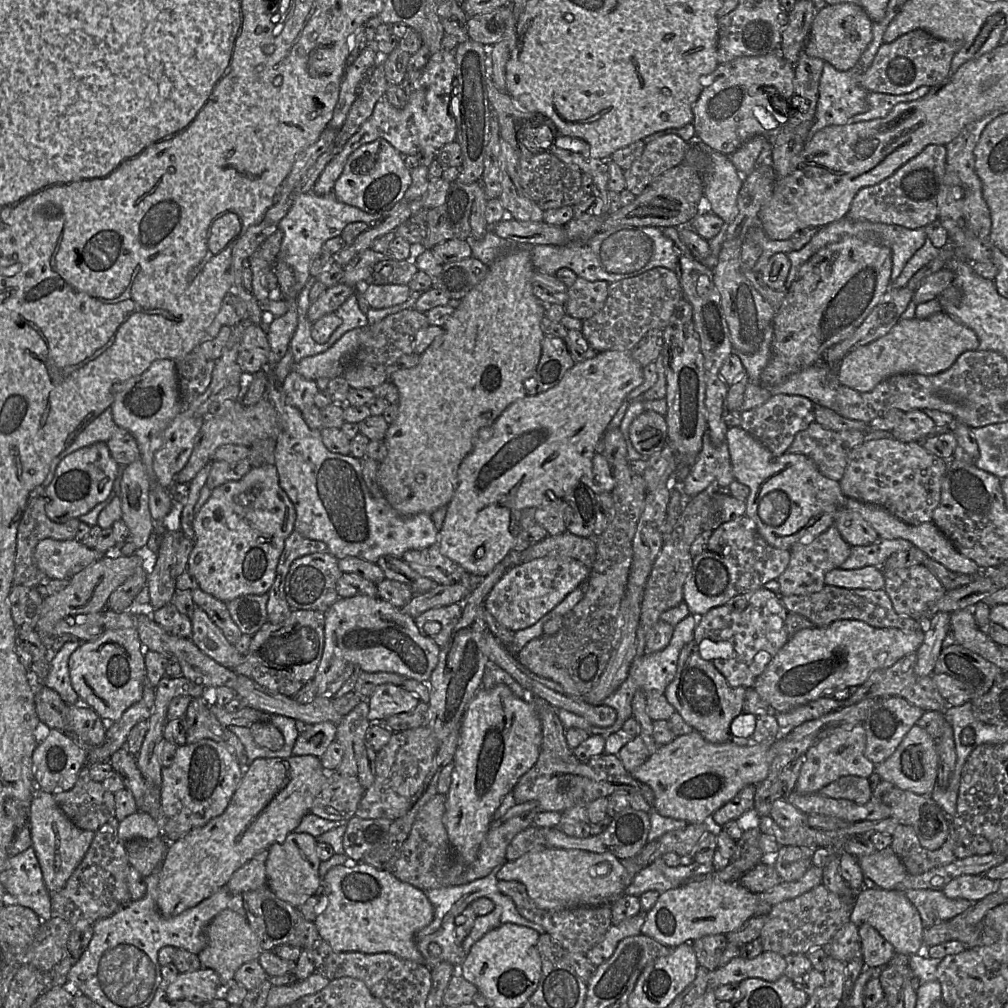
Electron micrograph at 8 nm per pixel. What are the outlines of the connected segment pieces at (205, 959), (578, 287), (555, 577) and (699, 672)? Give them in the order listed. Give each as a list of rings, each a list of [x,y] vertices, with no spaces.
[[[225,909],[217,914],[206,930],[207,944],[199,952],[201,966],[213,969],[220,977],[222,985],[228,987],[234,982],[237,969],[243,964],[258,960],[263,952],[257,935],[251,929],[246,916],[233,910]]]
[[[578,277],[568,287],[568,300],[564,304],[566,314],[586,320],[600,312],[608,297],[607,281],[588,281]]]
[[[547,556],[509,570],[485,599],[485,609],[513,632],[531,627],[553,610],[568,594],[585,583],[590,568],[566,556]]]
[[[693,640],[680,652],[677,672],[665,689],[665,696],[683,719],[711,743],[731,741],[731,724],[743,713],[746,689],[732,686],[715,665],[700,655]]]

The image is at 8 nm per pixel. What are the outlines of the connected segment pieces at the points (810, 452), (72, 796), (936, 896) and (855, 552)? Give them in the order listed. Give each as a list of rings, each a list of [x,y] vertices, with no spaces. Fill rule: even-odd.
[[[814,421],[796,434],[787,452],[807,456],[822,475],[839,483],[848,454],[865,441],[866,434],[862,431],[833,431]]]
[[[88,766],[81,768],[71,789],[52,795],[68,819],[82,830],[96,832],[115,817],[114,795],[90,779]]]
[[[907,890],[905,894],[918,910],[924,928],[949,921],[976,903],[966,899],[948,898],[942,890]]]
[[[880,538],[865,546],[851,546],[850,556],[840,565],[843,570],[858,569],[866,566],[882,567],[894,553],[912,548],[912,542],[899,539]]]

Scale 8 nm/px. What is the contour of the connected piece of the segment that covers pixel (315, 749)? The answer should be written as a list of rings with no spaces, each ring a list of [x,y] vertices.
[[[330,721],[320,722],[299,734],[292,750],[293,756],[311,755],[320,758],[336,740],[336,725]]]

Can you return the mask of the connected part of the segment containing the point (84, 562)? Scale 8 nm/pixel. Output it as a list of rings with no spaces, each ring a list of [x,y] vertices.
[[[47,538],[39,542],[35,550],[37,566],[51,580],[69,580],[104,556],[75,539],[60,541]]]

